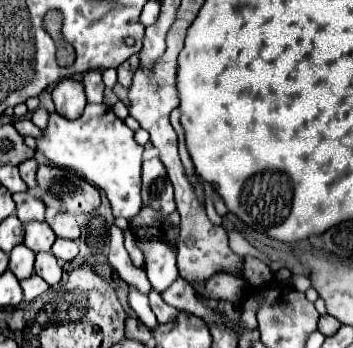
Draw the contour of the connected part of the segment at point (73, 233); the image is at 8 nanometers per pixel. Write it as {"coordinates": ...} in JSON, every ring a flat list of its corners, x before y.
{"coordinates":[[59,212,53,222,51,222,51,230,59,236,59,238,69,238,69,240,77,240,79,238,79,224,75,220,73,214,69,212]]}

